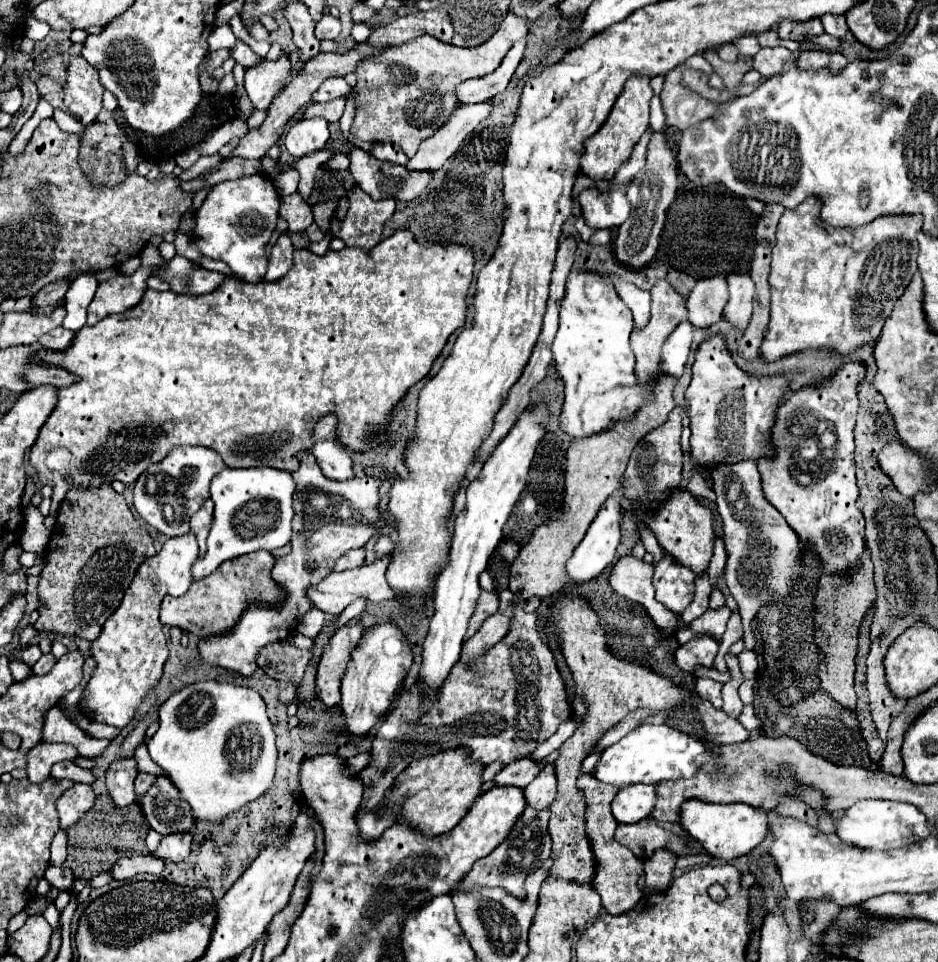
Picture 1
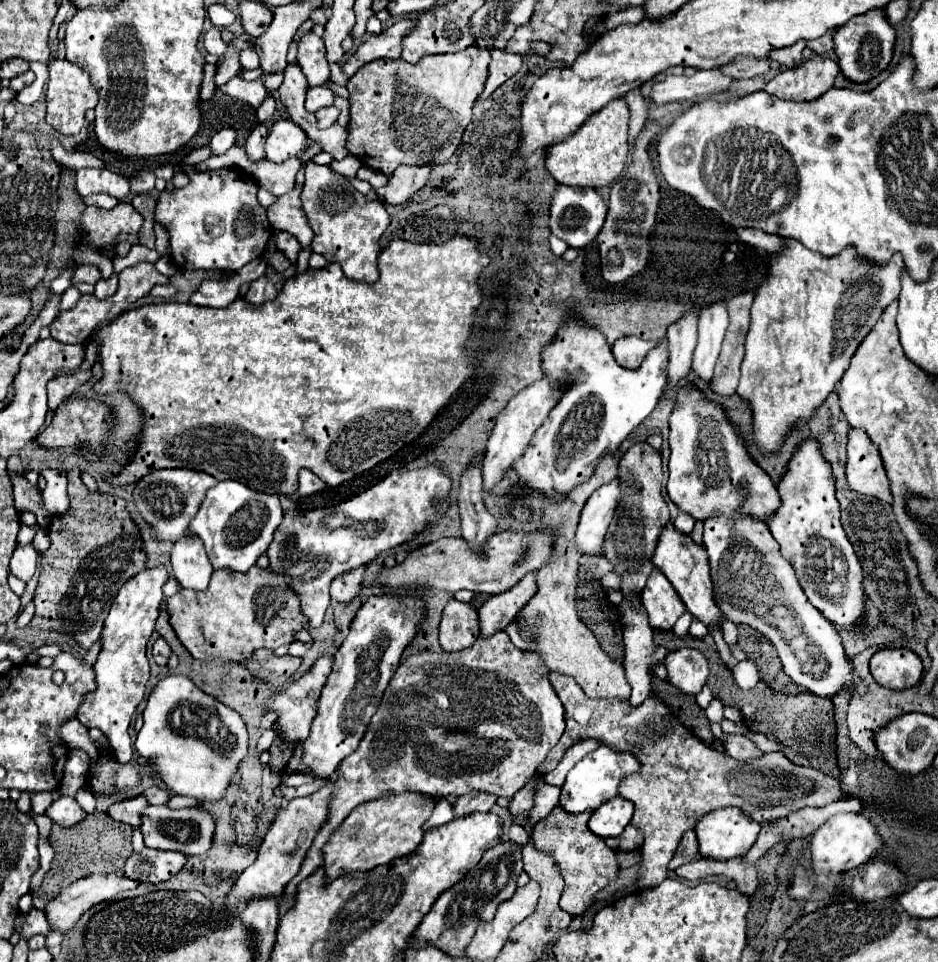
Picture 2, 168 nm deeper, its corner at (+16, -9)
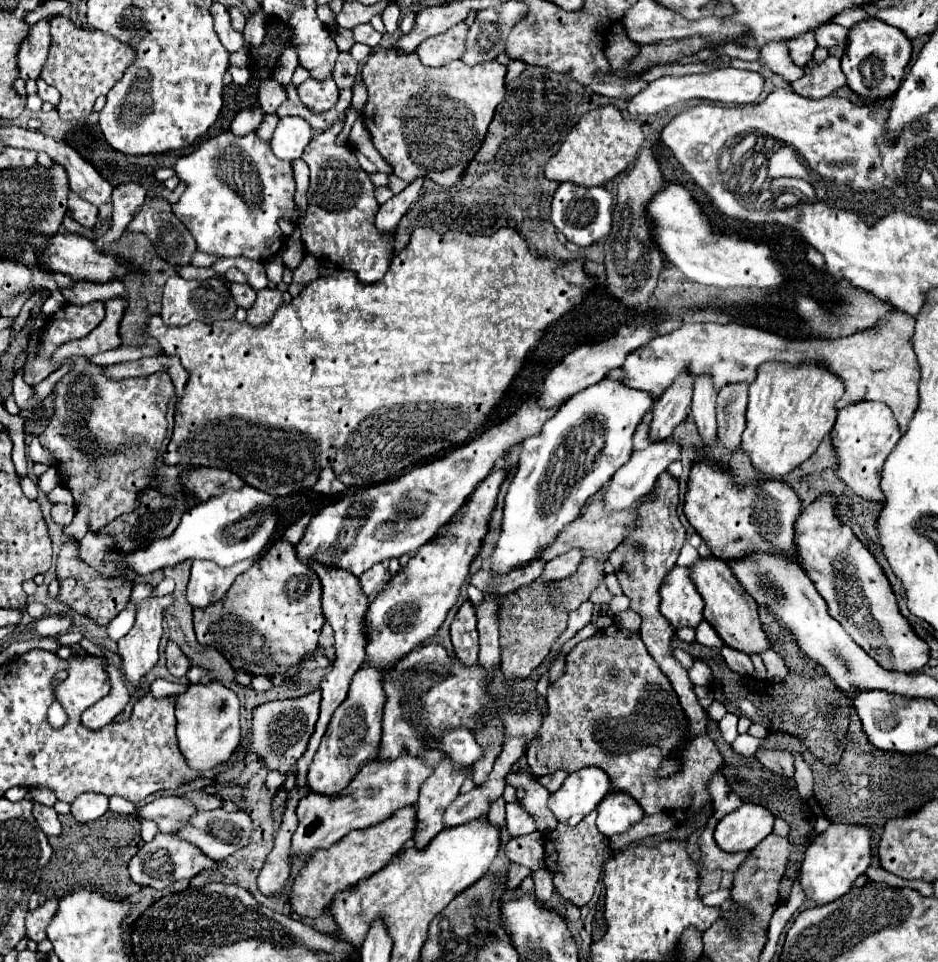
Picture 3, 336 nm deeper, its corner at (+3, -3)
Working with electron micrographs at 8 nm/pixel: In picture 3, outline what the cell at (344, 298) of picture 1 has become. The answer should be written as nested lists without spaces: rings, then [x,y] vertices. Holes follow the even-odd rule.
[[[417,227],[417,229],[413,231],[411,239],[409,239],[409,245],[407,245],[403,251],[399,251],[399,253],[395,255],[395,259],[393,259],[393,263],[391,263],[391,269],[387,271],[385,279],[381,279],[381,281],[377,281],[377,283],[361,283],[353,271],[349,271],[349,269],[337,269],[337,271],[335,271],[333,275],[329,275],[329,277],[319,277],[319,279],[311,281],[297,297],[291,299],[291,303],[283,303],[283,305],[275,311],[273,319],[271,319],[269,323],[261,325],[261,327],[253,327],[253,325],[249,325],[247,321],[241,321],[241,323],[239,323],[237,319],[215,321],[215,323],[211,323],[211,325],[209,325],[209,323],[203,323],[203,321],[191,321],[191,323],[185,325],[185,327],[167,327],[167,325],[163,325],[161,315],[151,315],[151,317],[149,317],[149,323],[147,323],[149,335],[151,335],[153,339],[159,341],[159,345],[161,345],[163,351],[165,351],[165,355],[179,355],[181,365],[189,371],[189,381],[187,381],[185,393],[183,393],[183,397],[181,397],[181,399],[177,401],[177,405],[175,405],[175,429],[173,429],[173,437],[171,437],[171,441],[169,441],[169,445],[167,445],[167,451],[165,451],[165,455],[163,455],[163,463],[165,463],[165,465],[191,465],[191,467],[219,467],[219,469],[227,469],[227,471],[233,471],[235,475],[239,475],[247,485],[251,485],[251,487],[261,487],[261,491],[269,491],[271,495],[281,495],[281,497],[283,497],[283,495],[291,495],[291,493],[301,491],[301,489],[311,489],[313,483],[317,481],[319,471],[325,469],[325,467],[333,467],[335,473],[337,473],[337,479],[339,479],[341,483],[349,485],[349,487],[351,487],[351,485],[353,485],[353,487],[355,487],[355,485],[369,485],[371,481],[373,481],[373,483],[383,481],[385,477],[389,477],[389,475],[401,471],[403,467],[411,465],[413,461],[417,461],[417,459],[421,459],[421,457],[435,455],[435,453],[439,453],[441,449],[447,449],[447,447],[451,447],[451,445],[455,445],[455,443],[461,443],[461,441],[469,439],[469,435],[487,419],[487,415],[489,415],[489,413],[493,411],[493,407],[499,403],[499,399],[501,399],[503,393],[507,391],[509,383],[511,383],[513,377],[519,373],[519,369],[521,369],[521,365],[523,365],[527,353],[529,353],[529,351],[539,343],[539,339],[543,337],[543,331],[545,331],[551,323],[555,323],[561,315],[565,315],[573,305],[581,303],[581,299],[585,298],[587,292],[594,289],[597,285],[598,280],[596,277],[587,277],[587,275],[585,275],[585,271],[583,271],[583,259],[569,261],[569,263],[565,263],[565,261],[557,263],[555,259],[543,259],[543,257],[531,253],[529,247],[527,247],[527,243],[525,243],[525,241],[517,235],[517,231],[513,231],[513,229],[499,229],[499,231],[493,233],[493,235],[467,235],[467,233],[459,233],[459,231],[449,231],[449,233],[445,233],[445,235],[439,235],[439,233],[431,231],[431,229],[429,229],[429,233],[427,233],[427,229]]]

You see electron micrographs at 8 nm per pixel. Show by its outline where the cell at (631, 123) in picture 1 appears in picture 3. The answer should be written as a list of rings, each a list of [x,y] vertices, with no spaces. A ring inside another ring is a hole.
[[[615,105],[597,107],[595,111],[585,113],[579,123],[569,131],[561,149],[553,155],[553,159],[549,159],[545,167],[545,177],[559,183],[575,181],[585,187],[605,185],[635,163],[643,139],[645,137],[641,121],[625,119]]]

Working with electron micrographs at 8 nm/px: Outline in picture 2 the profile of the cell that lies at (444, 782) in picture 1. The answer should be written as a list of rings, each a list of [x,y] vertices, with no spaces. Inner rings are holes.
[[[400,793],[386,795],[376,801],[358,805],[342,823],[336,833],[324,845],[324,877],[326,883],[354,871],[370,871],[380,865],[388,865],[396,857],[404,857],[420,845],[424,831],[424,821],[432,815],[436,805],[434,797],[420,793]]]

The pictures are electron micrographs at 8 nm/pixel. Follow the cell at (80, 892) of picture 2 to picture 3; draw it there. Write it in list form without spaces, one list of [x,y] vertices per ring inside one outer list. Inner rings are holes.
[[[51,897],[43,905],[39,905],[35,911],[29,913],[29,919],[27,919],[27,937],[29,939],[33,939],[37,943],[47,939],[47,927],[53,921],[53,917],[57,915],[59,901],[61,901],[61,897]]]

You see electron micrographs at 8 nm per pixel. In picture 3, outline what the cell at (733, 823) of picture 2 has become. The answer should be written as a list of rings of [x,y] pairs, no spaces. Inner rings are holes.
[[[743,803],[739,809],[727,813],[715,827],[715,841],[727,853],[751,851],[773,829],[773,815],[757,805]]]

